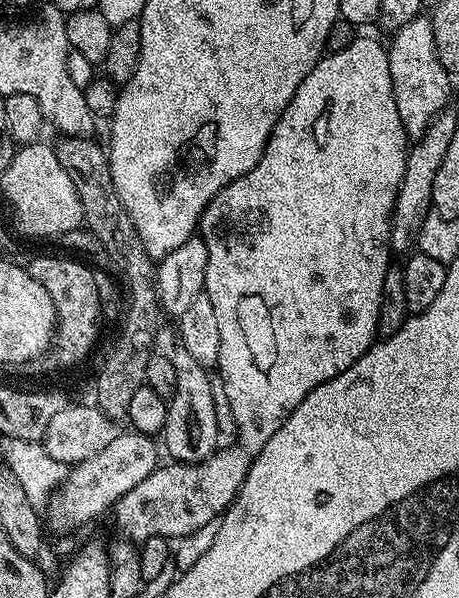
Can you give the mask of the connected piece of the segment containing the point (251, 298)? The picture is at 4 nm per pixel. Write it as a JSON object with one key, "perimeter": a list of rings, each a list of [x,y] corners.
{"perimeter":[[[357,35],[349,43],[349,47],[345,47],[345,51],[327,53],[325,59],[319,60],[313,71],[309,71],[309,75],[301,79],[301,87],[297,87],[281,119],[277,119],[271,132],[271,140],[264,147],[257,167],[253,167],[253,171],[241,175],[236,181],[217,191],[215,198],[203,208],[197,230],[198,236],[202,237],[205,247],[208,248],[208,266],[205,267],[203,292],[206,293],[209,303],[213,303],[213,312],[217,315],[217,328],[221,335],[217,377],[219,373],[220,379],[223,380],[221,393],[222,396],[223,393],[227,396],[227,405],[231,408],[232,419],[235,420],[235,433],[239,436],[239,445],[224,444],[209,454],[204,461],[192,465],[167,463],[167,466],[164,464],[162,467],[156,467],[149,476],[141,479],[141,483],[137,483],[137,487],[133,487],[133,491],[121,495],[114,507],[113,516],[116,527],[129,540],[142,543],[151,537],[187,537],[222,517],[231,506],[231,502],[239,496],[239,488],[243,485],[253,459],[259,454],[261,447],[265,447],[265,443],[269,443],[269,439],[277,435],[277,431],[285,423],[287,416],[295,410],[297,403],[301,403],[301,399],[305,399],[305,395],[309,395],[309,391],[313,391],[321,383],[353,367],[353,363],[357,363],[357,359],[361,359],[361,355],[365,355],[375,344],[377,311],[381,307],[385,271],[393,261],[393,250],[390,246],[391,212],[395,206],[399,184],[405,175],[408,148],[409,138],[403,130],[401,115],[397,115],[397,103],[393,99],[393,83],[389,75],[389,59],[384,42]]]}

